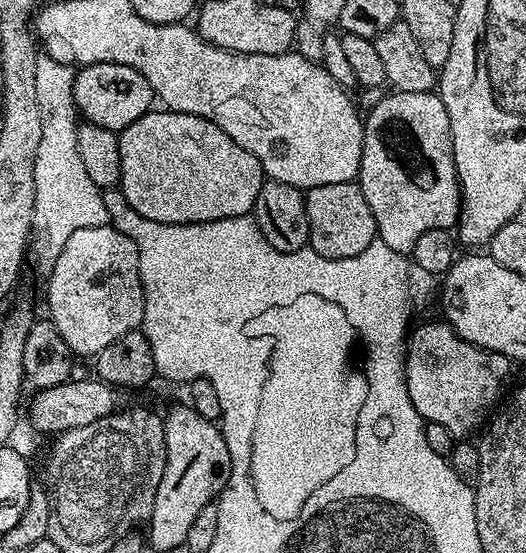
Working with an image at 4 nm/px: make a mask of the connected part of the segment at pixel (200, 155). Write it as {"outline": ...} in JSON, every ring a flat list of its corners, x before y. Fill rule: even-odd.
{"outline":[[160,107,134,119,130,127,119,130,118,136,122,159,118,193,130,207,134,207,134,211,138,211,138,215,142,215,142,219,150,219,154,223,189,225,246,217,255,210,258,191,262,191,266,180,262,163,258,163,246,147,238,147,238,143,234,143,234,139,230,139,230,135,226,135,226,131,222,131,222,127,213,121]]}

